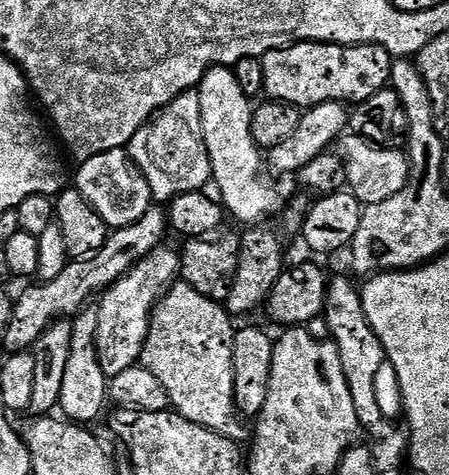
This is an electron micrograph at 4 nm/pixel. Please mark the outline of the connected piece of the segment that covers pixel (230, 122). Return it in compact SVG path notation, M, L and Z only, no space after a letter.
M213 66L205 71L201 85L196 87L199 96L199 112L203 116L203 140L207 144L207 156L211 160L213 169L212 185L217 185L216 193L223 203L226 211L233 214L245 224L261 224L269 218L277 209L280 211L281 198L265 183L265 178L261 175L263 170L263 154L255 144L251 136L251 116L253 115L254 103L251 98L244 94L240 88L239 80L236 79L234 71L227 66Z

